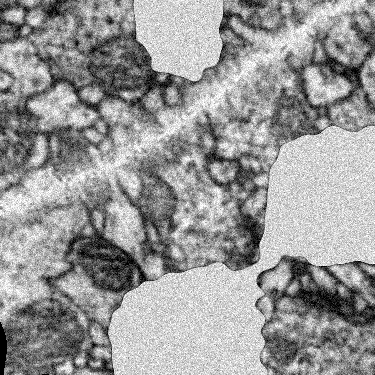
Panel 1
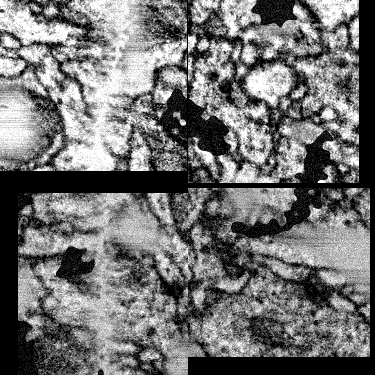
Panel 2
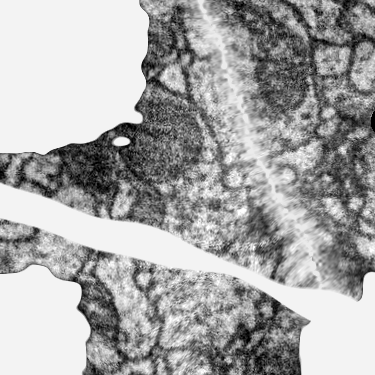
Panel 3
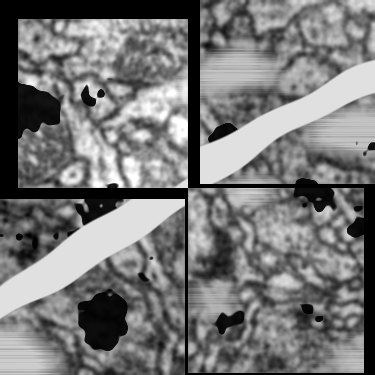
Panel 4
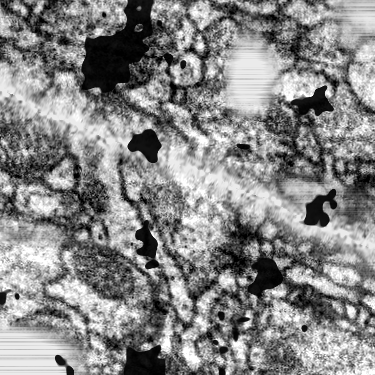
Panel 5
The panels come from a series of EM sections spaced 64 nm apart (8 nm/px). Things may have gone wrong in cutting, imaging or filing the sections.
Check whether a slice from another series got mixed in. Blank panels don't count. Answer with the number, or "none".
none

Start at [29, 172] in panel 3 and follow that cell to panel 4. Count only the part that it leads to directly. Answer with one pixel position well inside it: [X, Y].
[73, 176]

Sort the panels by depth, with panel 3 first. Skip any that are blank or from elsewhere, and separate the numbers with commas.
3, 1, 5, 4, 2

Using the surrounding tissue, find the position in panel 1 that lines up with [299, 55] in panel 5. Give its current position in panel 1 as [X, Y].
[313, 51]

